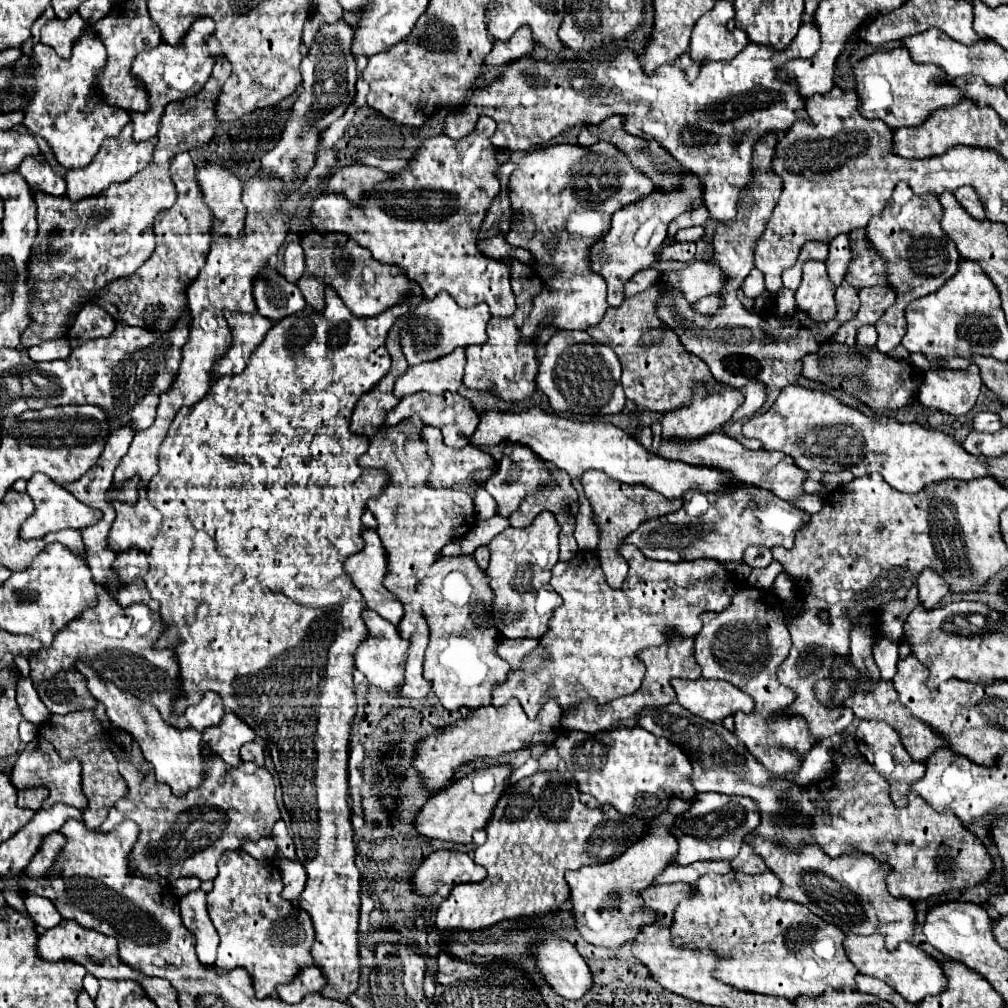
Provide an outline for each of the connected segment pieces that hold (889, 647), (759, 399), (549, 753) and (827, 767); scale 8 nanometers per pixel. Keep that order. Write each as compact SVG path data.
M887 637L879 639L873 647L873 655L875 655L875 663L879 665L881 678L885 681L891 681L895 671L897 671L897 641L891 641Z
M763 383L745 385L743 391L745 391L745 403L733 413L733 419L741 419L741 417L757 413L763 407L765 399L767 399L767 389L763 387Z
M551 745L551 747L549 747L549 749L539 757L541 771L553 771L553 769L557 769L557 761L559 761L557 749L555 749L555 745Z
M837 733L819 741L819 745L813 747L805 755L805 761L799 767L799 771L797 773L787 773L787 775L783 775L783 779L793 781L797 785L809 785L809 783L819 781L821 777L827 777L827 773L831 773L831 769L833 769L833 763L831 763L831 757L829 757L829 750L840 747L842 743L842 733Z

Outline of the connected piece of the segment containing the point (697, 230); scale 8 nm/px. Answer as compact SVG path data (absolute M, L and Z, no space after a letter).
M687 227L687 229L679 229L677 231L675 241L697 241L703 235L705 235L703 227Z

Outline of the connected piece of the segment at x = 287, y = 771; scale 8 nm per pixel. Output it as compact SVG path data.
M327 287L327 291L325 291L325 311L323 311L323 313L311 311L311 313L307 313L307 317L297 317L297 315L295 315L295 317L285 317L283 321L279 321L277 325L273 325L273 327L269 329L269 333L265 335L263 343L261 343L261 345L251 353L251 357L247 359L247 367L245 367L245 371L243 371L241 375L215 379L213 385L211 385L211 389L209 389L209 393L207 393L197 405L193 405L193 407L183 407L183 409L175 415L175 421L171 423L171 429L169 429L169 433L167 433L167 437L165 437L161 449L159 449L159 473L157 473L157 475L149 481L149 485L147 485L147 499L151 501L151 505L153 505L155 509L161 511L161 514L160 517L157 517L159 533L155 535L153 547L151 547L151 551L149 551L149 563L151 563L151 565L149 565L149 571L147 571L147 575L143 577L143 581L145 581L151 597L157 599L159 605L161 605L159 613L163 611L161 617L163 617L163 623L165 623L165 637L167 637L171 643L175 643L175 645L173 645L173 651L175 651L175 655L177 655L179 673L181 673L181 695L173 701L175 715L183 715L189 705L197 705L197 703L203 699L205 691L215 691L215 693L221 697L223 703L231 701L231 703L227 703L225 709L229 709L229 711L233 711L237 717L241 717L241 721L245 721L251 729L255 729L257 737L261 737L261 739L265 741L265 745L267 745L267 749L269 749L269 753L271 753L275 771L279 773L279 779L281 779L283 803L285 803L285 807L287 807L287 811L289 811L289 815L291 815L291 829L293 829L293 841L295 841L295 849L297 849L297 859L301 861L301 865L303 865L305 871L307 871L307 885L305 885L305 889L303 889L303 893L301 893L301 897L299 897L299 907L305 909L305 911L311 915L311 921L313 921L313 927L315 927L315 945L311 947L311 955L313 955L313 959L315 959L315 965L323 971L323 975L325 975L325 979L327 979L327 985L323 987L321 993L323 993L323 997L337 999L337 1001L343 1001L343 1003L349 1003L349 997L355 993L355 989L357 989L357 985L359 985L359 973L361 973L361 967L359 967L359 889L361 889L361 887L359 887L359 869L357 869L357 865L355 865L353 827L351 827L351 821L349 821L351 811L349 811L349 807L347 807L347 759L349 759L351 721L353 721L355 711L357 711L357 701L355 701L355 693L353 693L353 669L355 669L353 653L355 653L355 649L359 647L359 641L363 641L363 637L367 637L367 627L363 625L363 619L361 619L361 611L363 611L363 607L365 607L363 595L353 587L351 579L347 579L347 573L343 573L343 563L345 563L345 559L347 559L351 553L359 553L359 551L363 549L361 515L363 515L363 511L365 511L365 507L367 507L367 501L369 501L371 497L377 497L377 495L383 491L383 481L387 481L387 477L389 477L389 474L385 470L359 467L357 461L359 461L359 457L361 457L361 455L365 453L365 449L367 449L367 439L351 433L351 431L349 431L349 421L351 421L351 413L353 413L353 407L355 407L357 399L359 399L363 393L367 393L367 389L371 389L371 387L389 371L389 367L391 367L391 359L389 359L389 353L387 353L387 349L385 349L387 331L389 331L391 325L395 323L395 321L391 321L391 319L393 319L393 317L391 317L391 313L387 313L387 311L381 313L379 317L373 317L373 319L357 319L355 315L349 315L349 313L347 313L347 309L345 309L343 301L339 299L339 295L337 295L331 287Z

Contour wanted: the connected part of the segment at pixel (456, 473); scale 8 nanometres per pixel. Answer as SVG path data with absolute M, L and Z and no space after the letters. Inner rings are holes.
M423 427L421 439L427 443L427 455L433 463L429 487L453 487L465 491L469 485L467 477L471 477L475 469L489 467L491 463L495 463L493 457L481 449L451 449L443 445L441 430L436 427Z

